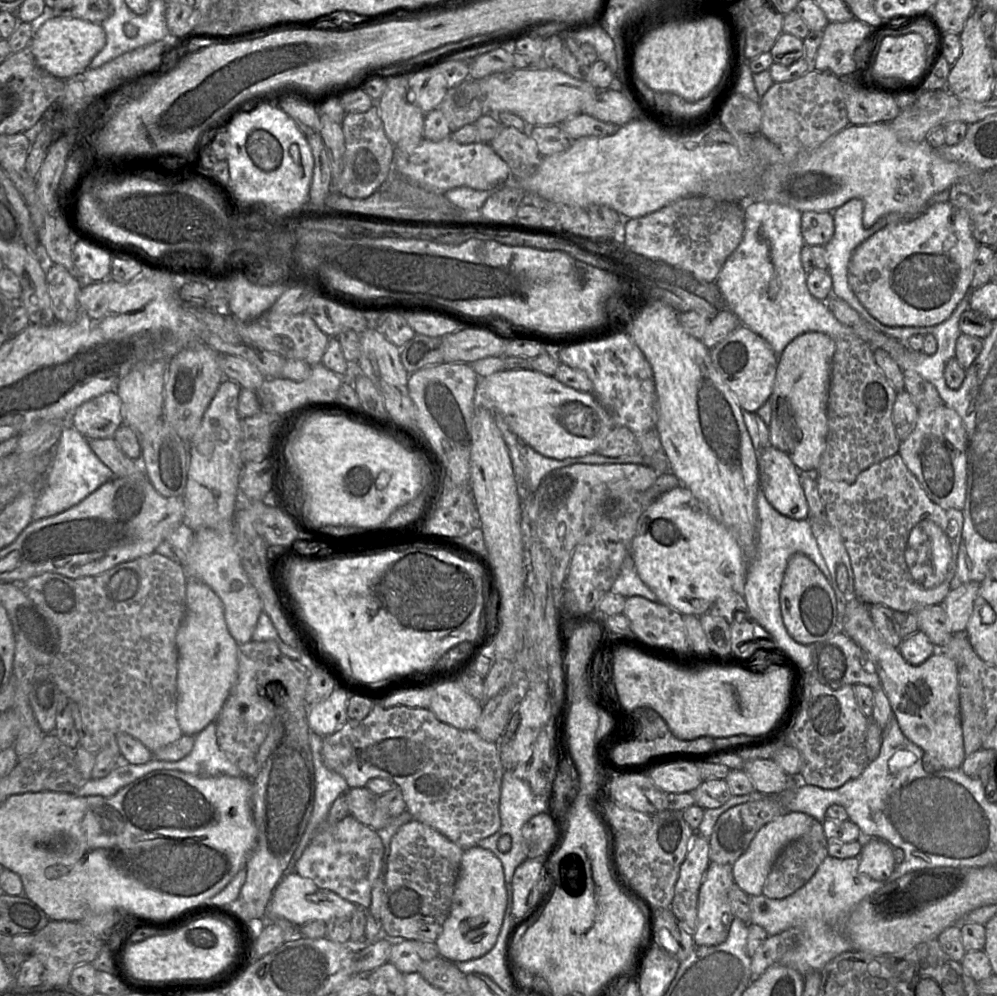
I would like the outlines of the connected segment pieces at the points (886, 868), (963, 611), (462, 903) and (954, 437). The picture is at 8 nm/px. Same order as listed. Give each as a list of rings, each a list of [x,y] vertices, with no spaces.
[[[863,837],[859,871],[874,880],[886,880],[896,867],[893,847],[883,839]]]
[[[968,582],[956,589],[950,589],[941,603],[948,620],[950,633],[965,632],[973,611],[980,583]]]
[[[477,845],[464,849],[450,911],[443,924],[442,931],[435,941],[440,956],[457,962],[480,958],[487,954],[496,943],[502,927],[506,906],[507,890],[500,859],[492,851]]]
[[[942,404],[932,410],[918,410],[914,430],[900,443],[898,454],[927,496],[944,509],[963,510],[967,490],[967,435],[958,413]]]

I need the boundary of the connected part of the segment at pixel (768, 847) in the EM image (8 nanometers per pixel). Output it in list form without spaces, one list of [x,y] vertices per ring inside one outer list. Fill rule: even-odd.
[[[788,812],[764,825],[751,841],[748,849],[732,865],[734,883],[749,896],[762,895],[764,883],[781,850],[807,833],[814,818],[801,812]]]

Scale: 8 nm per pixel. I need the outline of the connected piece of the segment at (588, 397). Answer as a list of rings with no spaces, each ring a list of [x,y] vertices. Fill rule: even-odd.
[[[503,370],[479,378],[477,405],[498,412],[523,442],[555,460],[596,453],[614,427],[609,414],[592,393],[576,391],[554,377],[533,370]]]

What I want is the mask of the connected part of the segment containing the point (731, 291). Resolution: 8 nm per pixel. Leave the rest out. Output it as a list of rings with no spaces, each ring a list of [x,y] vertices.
[[[754,202],[747,204],[744,209],[745,228],[743,239],[739,246],[735,249],[735,251],[725,261],[715,281],[725,299],[727,309],[733,312],[740,319],[741,324],[747,326],[749,329],[751,329],[753,332],[755,332],[768,342],[768,344],[771,346],[776,356],[778,357],[778,361],[786,346],[794,338],[806,332],[822,332],[830,336],[835,341],[837,341],[838,339],[843,339],[844,337],[858,337],[851,327],[848,327],[837,320],[837,318],[828,308],[825,301],[820,301],[813,297],[807,288],[807,273],[805,272],[801,262],[801,251],[805,246],[805,242],[801,233],[801,216],[802,213],[797,209],[779,203]]]

